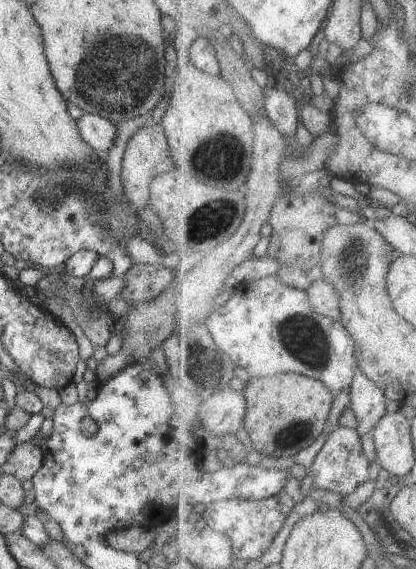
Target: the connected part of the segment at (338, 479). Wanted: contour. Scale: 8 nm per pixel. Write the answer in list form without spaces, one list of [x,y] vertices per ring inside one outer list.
[[[340,426],[329,435],[326,444],[318,453],[309,473],[316,479],[317,487],[348,496],[371,479],[371,461],[365,455],[363,439],[358,429]]]

